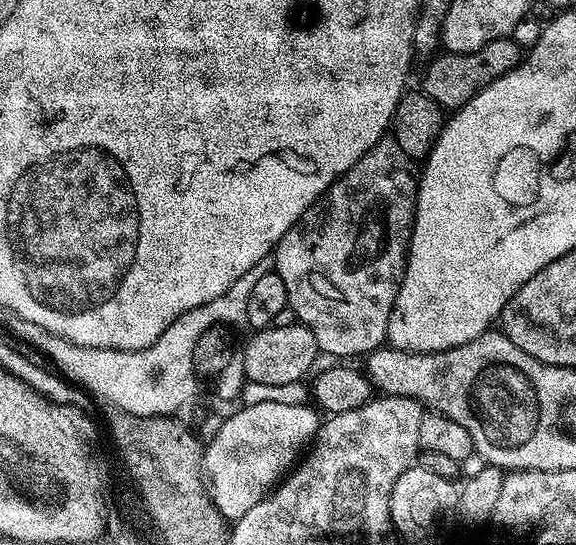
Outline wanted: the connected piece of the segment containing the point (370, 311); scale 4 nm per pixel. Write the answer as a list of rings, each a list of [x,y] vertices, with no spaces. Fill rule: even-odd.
[[[394,138],[378,140],[360,160],[357,161],[343,176],[339,176],[328,186],[327,191],[316,200],[315,204],[293,227],[279,239],[273,249],[273,270],[285,282],[285,294],[287,295],[287,307],[293,310],[296,321],[306,326],[317,338],[317,346],[320,353],[331,356],[359,356],[366,357],[367,353],[375,348],[384,347],[387,337],[389,314],[395,305],[395,299],[399,293],[399,284],[403,281],[403,271],[407,269],[407,247],[411,245],[411,227],[415,224],[415,203],[419,193],[420,173],[417,171],[416,161],[412,160],[401,146],[397,146]]]

